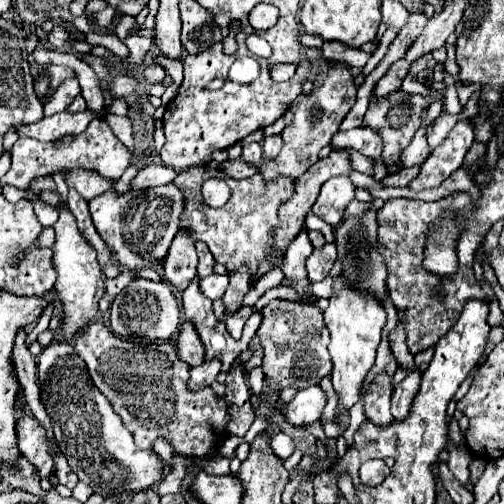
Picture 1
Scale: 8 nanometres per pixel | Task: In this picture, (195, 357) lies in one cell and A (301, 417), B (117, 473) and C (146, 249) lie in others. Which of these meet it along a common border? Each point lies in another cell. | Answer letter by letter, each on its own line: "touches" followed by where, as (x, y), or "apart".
A: apart
B: apart
C: apart

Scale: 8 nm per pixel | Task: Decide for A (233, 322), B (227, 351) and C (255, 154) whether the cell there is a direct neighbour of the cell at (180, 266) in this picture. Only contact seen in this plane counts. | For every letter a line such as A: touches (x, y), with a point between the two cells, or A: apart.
A: apart
B: touches (189, 283)
C: apart

